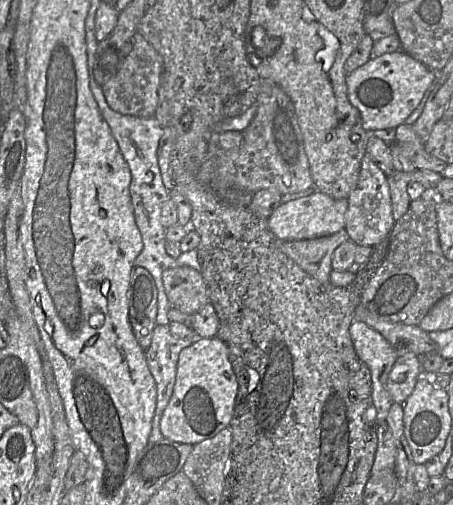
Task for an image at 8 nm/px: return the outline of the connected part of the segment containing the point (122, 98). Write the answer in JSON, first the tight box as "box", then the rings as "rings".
{"box":[101,32,162,117],"rings":[[[136,32],[132,51],[124,58],[116,74],[101,87],[106,102],[112,110],[122,115],[154,117],[159,104],[158,90],[162,72],[162,57],[140,33]]]}

